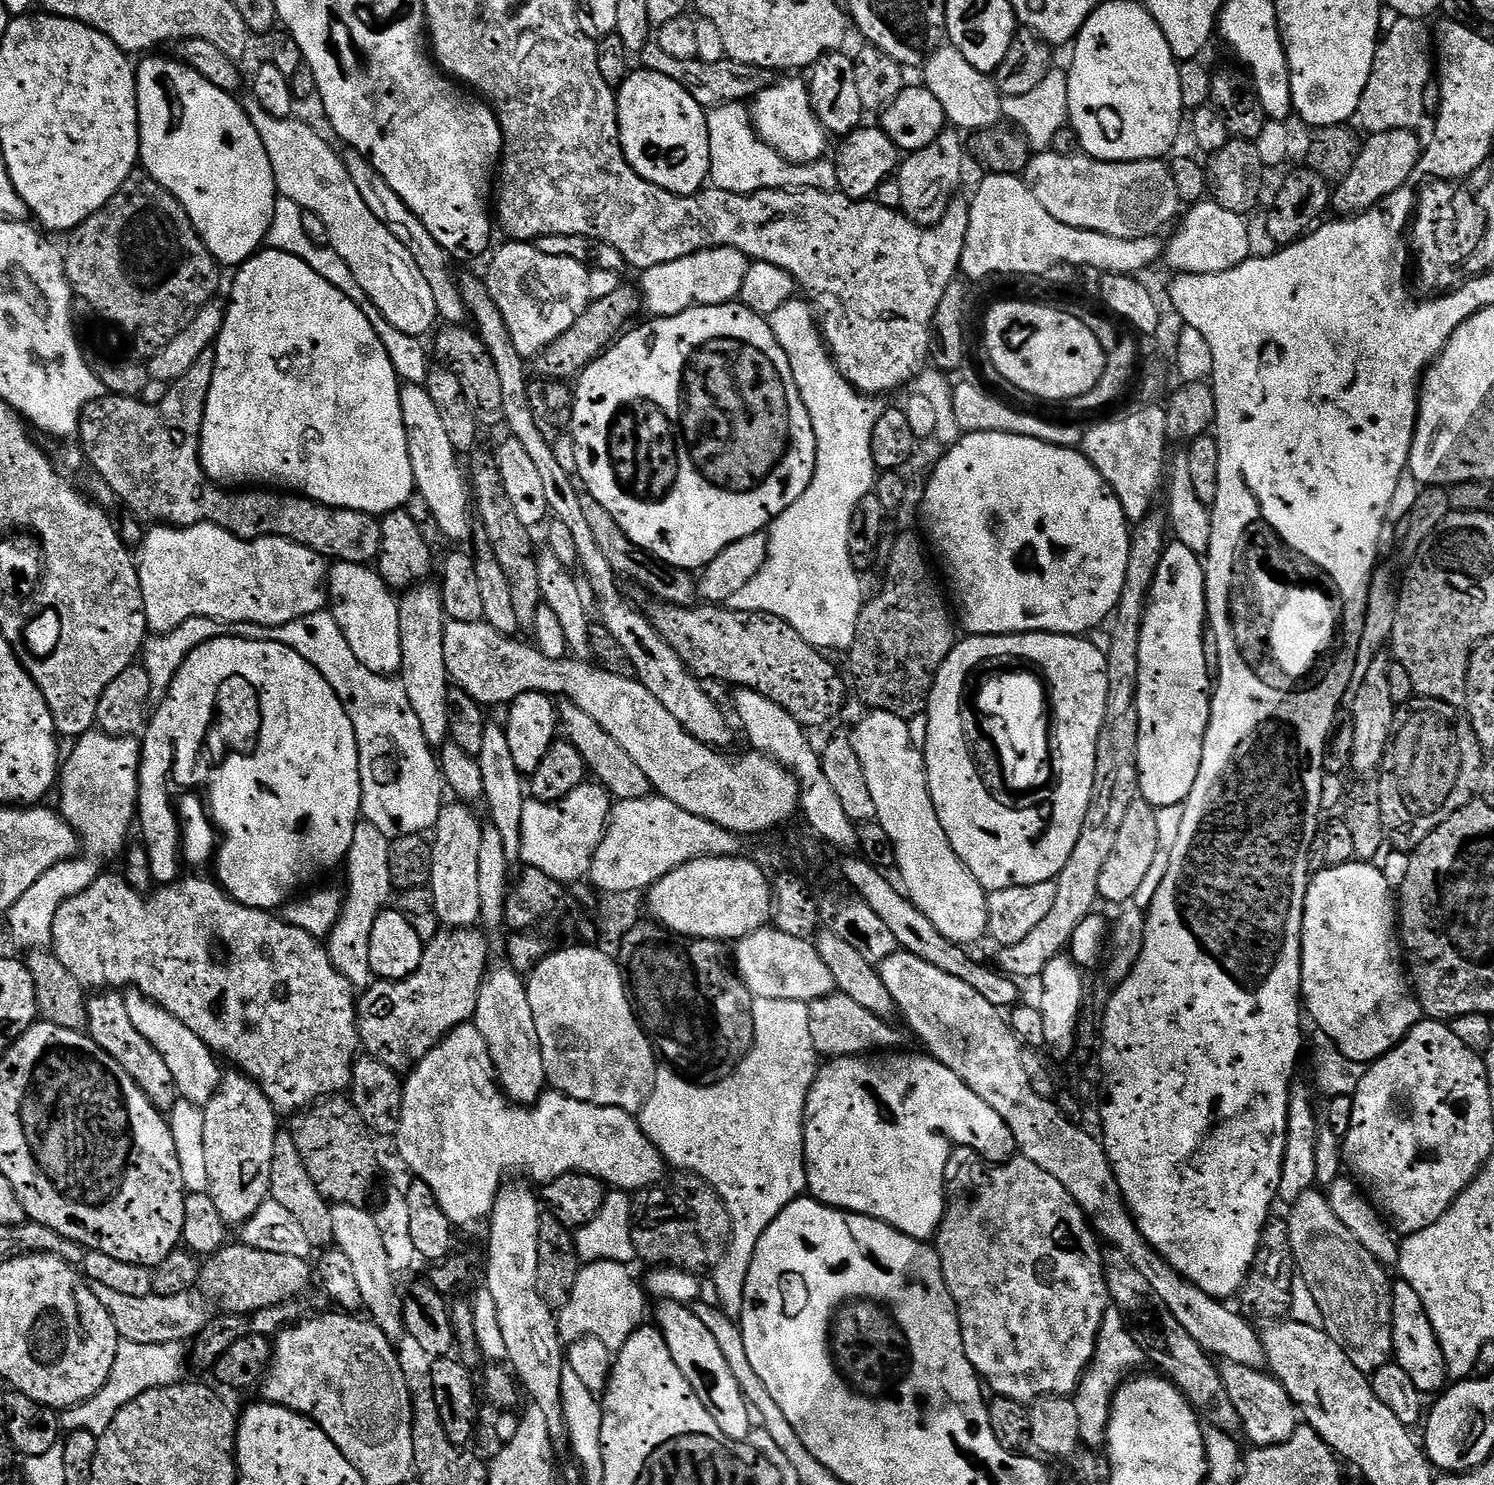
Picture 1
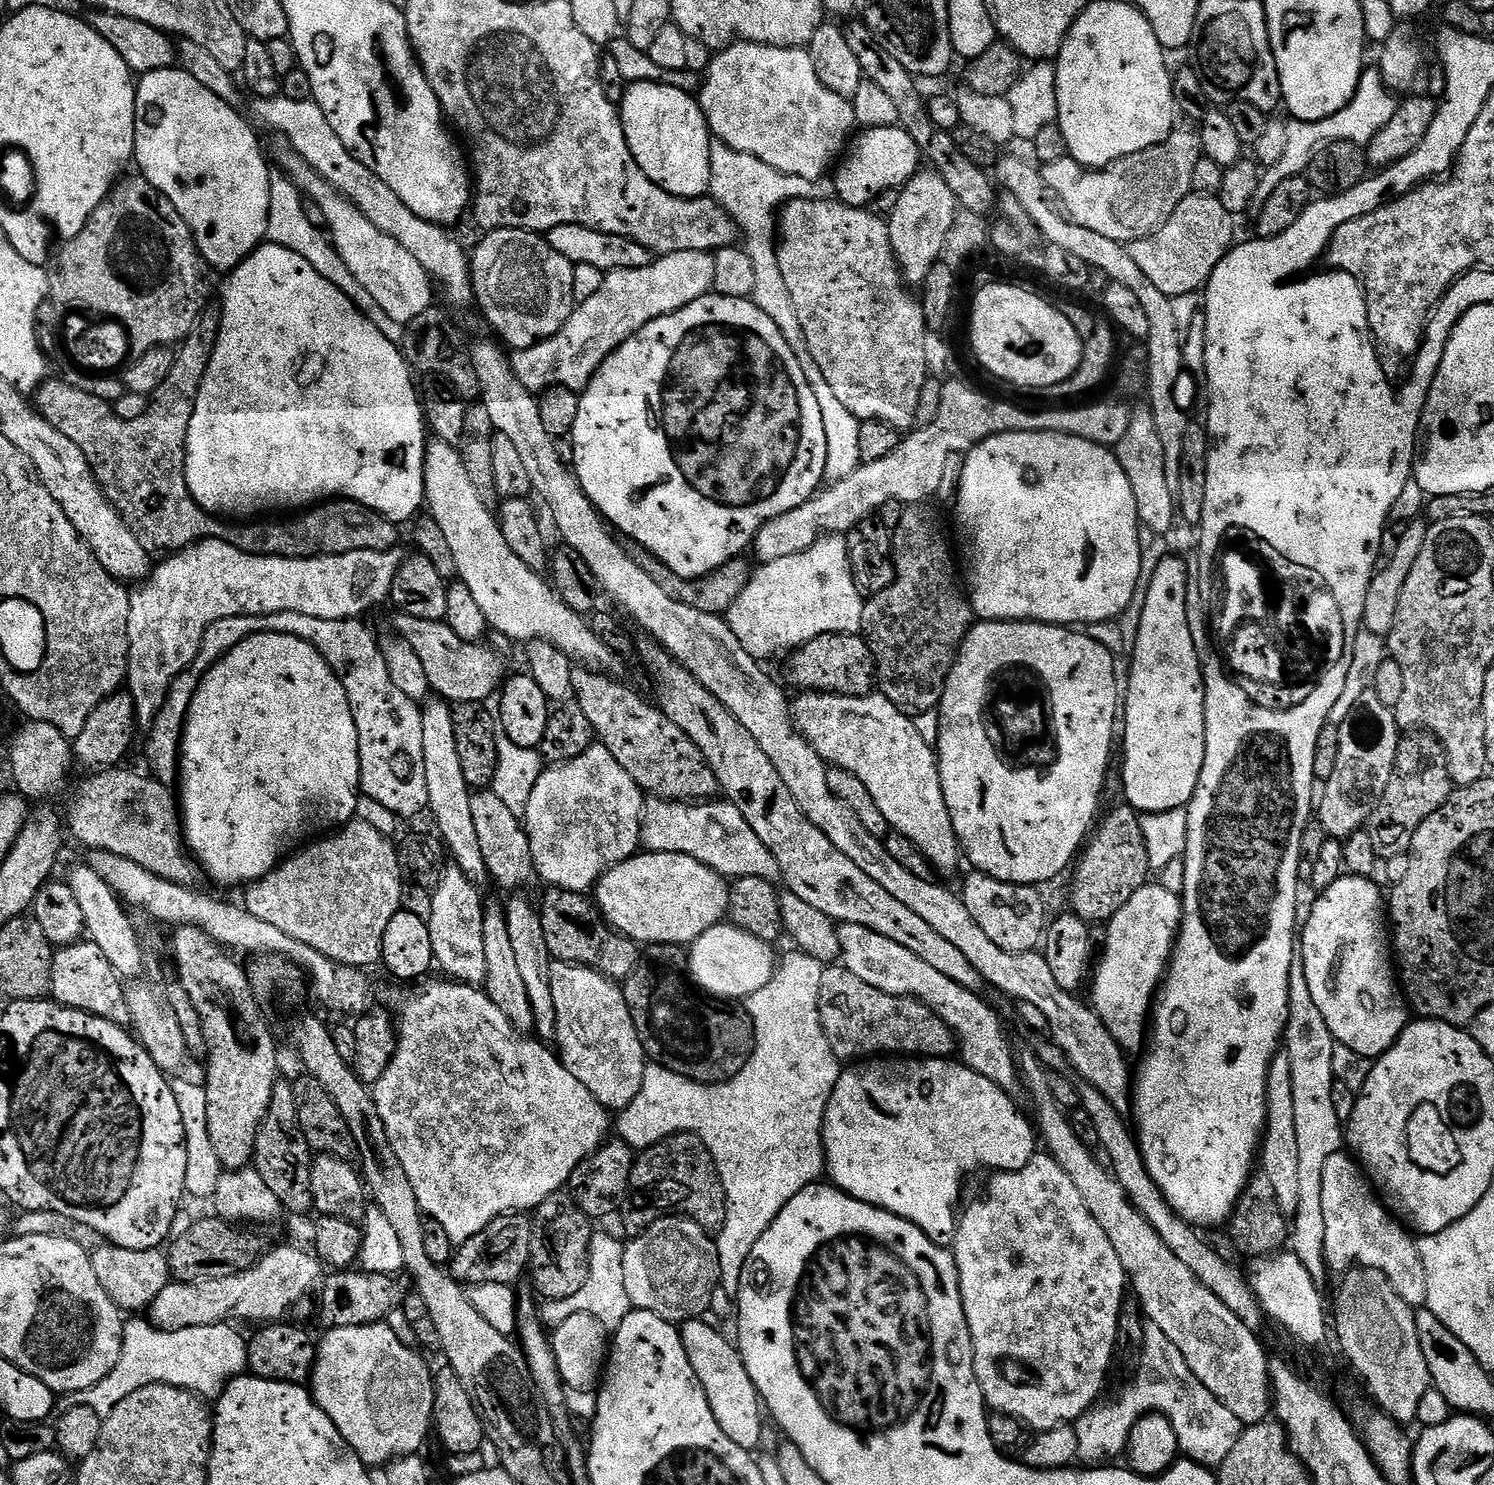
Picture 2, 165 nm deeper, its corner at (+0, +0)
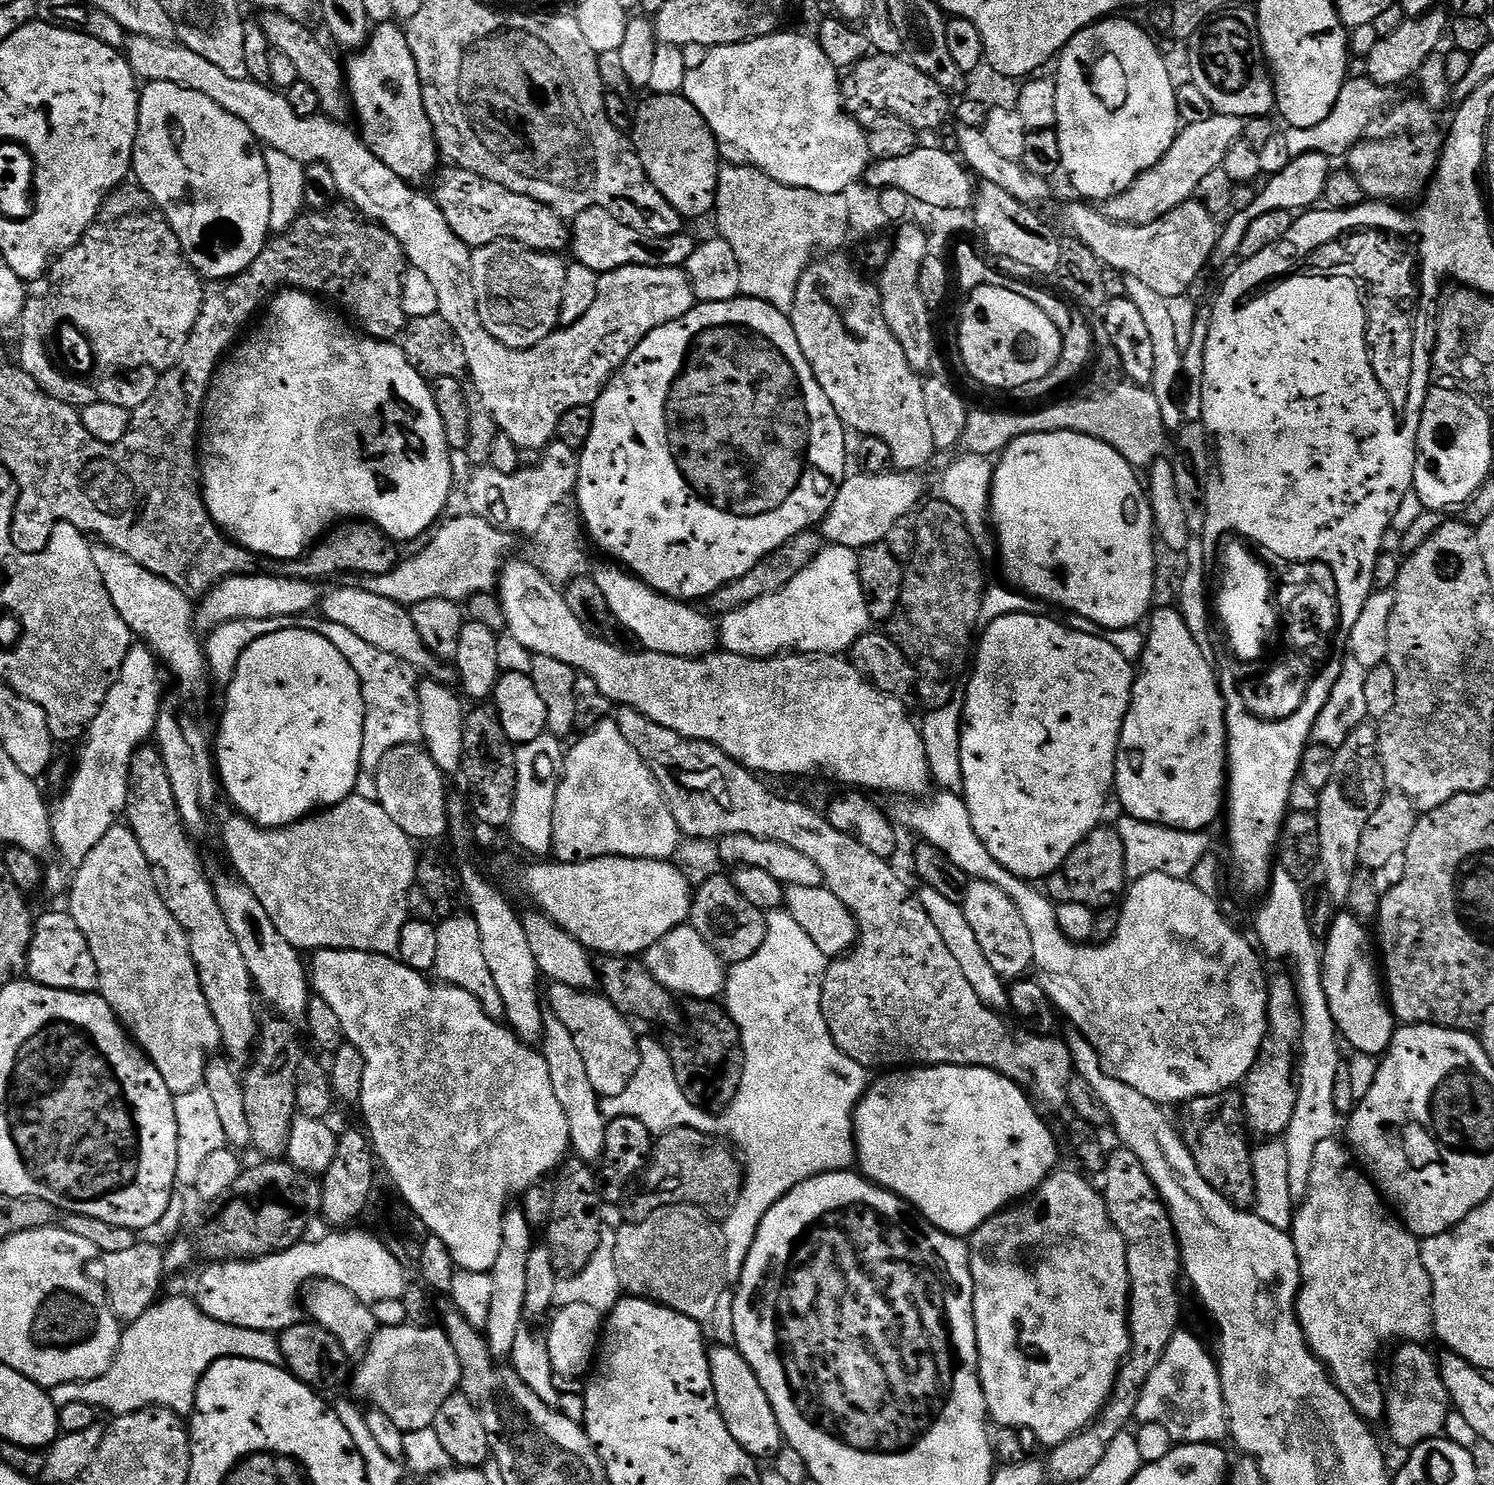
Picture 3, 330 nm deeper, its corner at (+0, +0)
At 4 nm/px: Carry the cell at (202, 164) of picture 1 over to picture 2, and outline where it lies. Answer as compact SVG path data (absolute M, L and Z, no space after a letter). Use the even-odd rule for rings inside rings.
M175 66L166 70L154 70L153 72L143 73L139 77L136 86L136 110L138 113L138 127L136 130L136 155L135 163L140 163L139 171L145 180L149 180L155 188L182 214L182 218L192 227L192 233L196 236L196 244L200 248L204 259L208 261L213 269L225 268L231 270L237 268L243 260L248 259L261 244L265 243L268 234L268 221L272 214L272 177L273 169L268 169L268 160L264 157L264 152L260 149L260 140L256 137L256 132L239 116L233 105L227 104L214 90L208 90L198 82L189 72L184 71L183 67Z

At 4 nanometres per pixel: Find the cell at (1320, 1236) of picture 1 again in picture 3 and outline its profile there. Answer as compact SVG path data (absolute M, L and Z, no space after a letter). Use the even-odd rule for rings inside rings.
M1408 1342L1396 1356L1396 1365L1392 1368L1392 1380L1396 1383L1396 1392L1389 1391L1386 1396L1386 1425L1392 1440L1403 1450L1417 1448L1423 1440L1430 1440L1439 1437L1446 1426L1446 1418L1450 1411L1448 1391L1440 1377L1437 1357L1430 1353L1416 1342Z

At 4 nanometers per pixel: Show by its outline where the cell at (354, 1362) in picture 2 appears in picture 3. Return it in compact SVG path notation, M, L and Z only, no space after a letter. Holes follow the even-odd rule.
M406 1323L400 1328L380 1328L376 1336L372 1339L372 1344L368 1351L364 1353L363 1360L355 1365L354 1375L351 1377L351 1387L356 1387L356 1392L364 1400L373 1400L375 1407L379 1411L385 1412L393 1419L394 1425L398 1426L405 1434L417 1432L418 1430L426 1430L433 1427L438 1418L438 1410L442 1410L442 1402L446 1402L446 1398L457 1395L460 1388L460 1379L462 1378L462 1366L458 1362L458 1354L454 1354L454 1346L450 1342L450 1338L445 1334L443 1327L433 1326L431 1328L414 1328L411 1324Z

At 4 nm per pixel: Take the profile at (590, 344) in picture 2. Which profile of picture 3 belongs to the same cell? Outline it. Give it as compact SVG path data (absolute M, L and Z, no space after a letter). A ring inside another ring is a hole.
M129 35L126 40L126 55L128 58L128 65L132 68L132 73L136 75L137 81L147 82L153 84L154 82L174 82L174 86L182 86L186 90L194 90L198 94L206 94L206 98L210 98L210 102L218 102L218 106L222 106L222 110L226 110L230 114L234 114L234 118L238 118L245 124L251 132L256 135L257 141L261 145L273 148L274 150L282 150L282 154L290 154L290 158L298 158L298 162L302 162L305 166L314 163L324 163L328 166L334 179L337 182L337 190L339 195L347 201L351 207L355 208L365 220L372 221L373 224L381 224L386 231L394 234L394 238L398 238L398 242L404 247L404 254L408 257L408 261L412 268L422 270L426 274L426 278L430 278L430 283L434 285L434 290L438 294L438 314L442 318L446 318L446 322L450 322L450 326L454 326L454 334L458 334L458 338L462 338L462 346L466 350L466 362L468 363L467 375L471 382L478 386L478 391L483 395L483 401L486 402L486 407L494 416L494 422L497 423L499 431L510 438L510 442L514 442L521 450L528 450L528 448L537 448L543 450L557 439L556 431L558 430L558 422L562 422L562 414L566 414L566 410L577 408L578 406L592 406L595 405L596 399L600 397L600 392L608 385L608 381L612 379L622 365L628 361L630 354L642 342L642 338L646 338L646 334L650 334L654 330L658 330L658 326L666 326L666 322L674 322L678 318L682 318L692 308L695 308L698 301L694 290L692 289L692 282L688 278L688 273L684 268L647 268L646 266L622 266L613 272L605 272L600 276L598 282L598 298L594 298L594 306L590 306L590 310L586 310L586 314L582 314L582 318L578 318L578 322L561 327L555 332L551 332L542 342L538 342L533 348L508 348L502 342L498 342L498 338L494 338L490 334L490 330L486 330L486 326L482 326L482 318L478 314L478 306L476 305L476 291L474 290L474 278L472 277L472 253L473 249L466 246L466 242L462 242L462 238L458 238L458 234L454 234L454 230L450 230L450 222L446 222L446 214L442 214L442 210L436 205L435 199L431 195L423 196L419 187L407 184L404 179L398 178L398 174L394 174L394 170L390 170L390 166L386 166L386 162L382 162L378 157L372 153L371 148L364 143L363 139L355 131L352 132L347 127L347 123L339 120L329 120L323 114L314 116L299 116L294 114L294 110L290 110L290 102L287 95L281 94L279 91L273 90L269 85L259 84L254 82L251 78L246 80L239 80L238 78L230 78L224 71L218 70L218 66L214 66L214 62L210 62L207 58L202 58L202 54L194 54L194 50L190 50L183 44L183 42L173 42L167 44L166 42L158 42L154 38L146 38L145 36Z

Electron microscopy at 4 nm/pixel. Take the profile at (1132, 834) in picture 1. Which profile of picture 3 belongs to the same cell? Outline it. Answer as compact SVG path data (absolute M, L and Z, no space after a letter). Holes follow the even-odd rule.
M1115 827L1096 828L1068 856L1068 861L1059 873L1051 877L1051 895L1060 902L1078 902L1087 908L1103 910L1125 895L1129 883L1126 874L1126 850Z

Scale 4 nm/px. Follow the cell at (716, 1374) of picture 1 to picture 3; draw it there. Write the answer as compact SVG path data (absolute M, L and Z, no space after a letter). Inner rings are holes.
M716 1346L709 1351L708 1361L718 1410L726 1422L726 1430L734 1434L734 1442L738 1442L738 1446L742 1446L742 1450L746 1450L753 1458L775 1457L776 1453L785 1447L784 1431L781 1430L778 1418L770 1406L770 1398L766 1398L766 1390L762 1390L744 1355L735 1346Z

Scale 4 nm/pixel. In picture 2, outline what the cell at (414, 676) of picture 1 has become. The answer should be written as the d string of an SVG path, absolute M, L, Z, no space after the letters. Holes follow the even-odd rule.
M436 702L430 708L425 707L422 726L422 744L424 746L424 765L426 766L426 786L428 787L428 808L436 815L438 835L452 856L455 865L462 869L477 886L489 883L490 877L486 858L482 856L482 845L478 842L477 827L474 826L474 810L471 809L473 789L462 774L462 758L458 754L458 738L454 732L452 708L447 703Z

